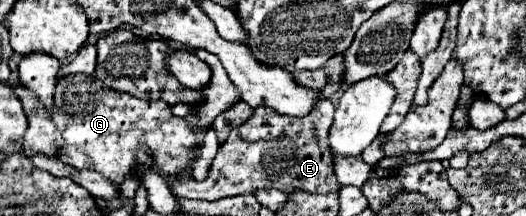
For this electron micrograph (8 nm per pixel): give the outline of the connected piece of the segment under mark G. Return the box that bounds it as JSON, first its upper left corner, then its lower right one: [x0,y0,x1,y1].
[19,73,197,185]

